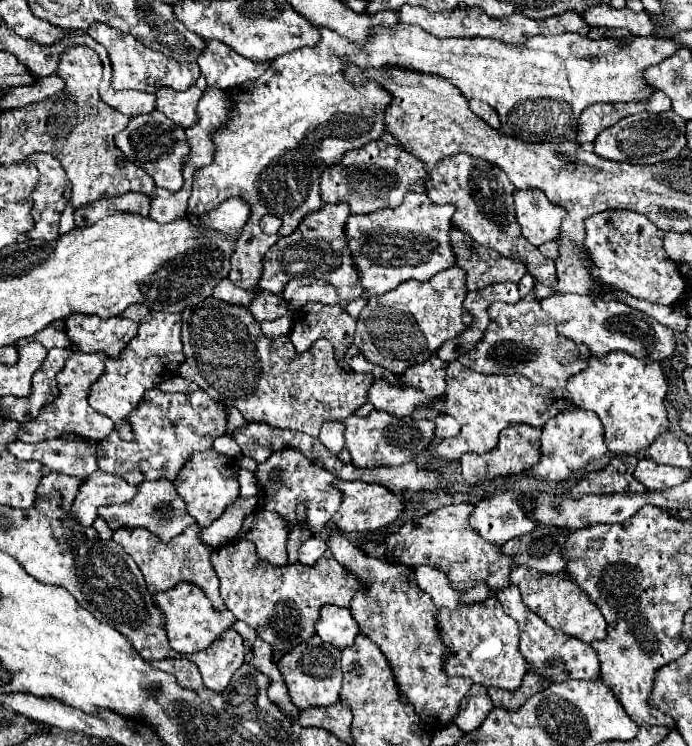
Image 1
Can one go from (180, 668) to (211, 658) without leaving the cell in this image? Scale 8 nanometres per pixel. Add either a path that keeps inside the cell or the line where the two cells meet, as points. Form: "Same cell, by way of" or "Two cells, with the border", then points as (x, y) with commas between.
Two cells, with the border (187, 657), (190, 661), (193, 661), (198, 666), (204, 685), (206, 685), (206, 687), (208, 687), (209, 690), (221, 693)

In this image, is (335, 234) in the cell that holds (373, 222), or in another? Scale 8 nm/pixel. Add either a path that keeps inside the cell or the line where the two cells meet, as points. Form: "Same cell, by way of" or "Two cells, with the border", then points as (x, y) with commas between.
Two cells, with the border (351, 214), (345, 226), (346, 237), (348, 238), (352, 257), (359, 269), (362, 287), (364, 287), (364, 294), (361, 298)

